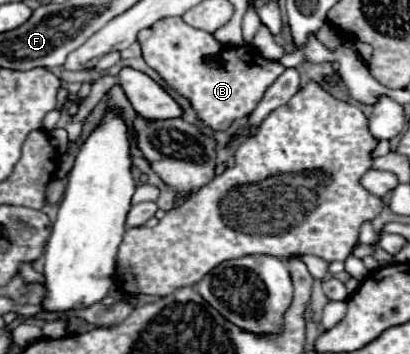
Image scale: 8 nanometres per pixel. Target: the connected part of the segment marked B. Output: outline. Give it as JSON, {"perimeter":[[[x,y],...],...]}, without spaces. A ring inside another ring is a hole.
{"perimeter":[[[167,17],[143,29],[139,43],[145,63],[181,97],[189,99],[197,117],[213,131],[225,131],[233,121],[249,117],[265,89],[285,71],[279,61],[261,57],[255,47],[227,47],[211,33],[187,25],[181,17]]]}

